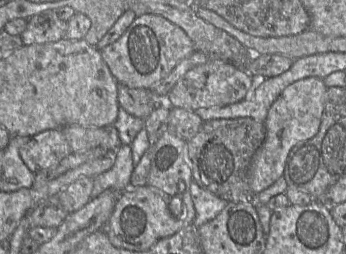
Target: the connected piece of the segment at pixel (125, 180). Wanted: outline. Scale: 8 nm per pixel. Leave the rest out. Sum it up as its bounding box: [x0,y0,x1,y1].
[91,145,134,198]

